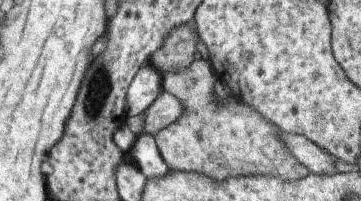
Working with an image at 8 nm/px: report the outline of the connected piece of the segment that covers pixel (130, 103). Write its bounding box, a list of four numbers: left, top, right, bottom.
[123,63,161,117]

